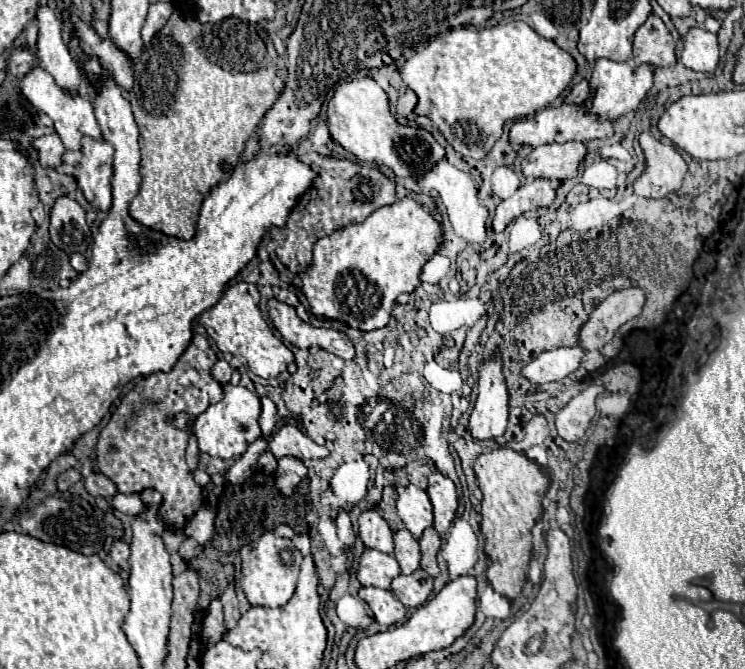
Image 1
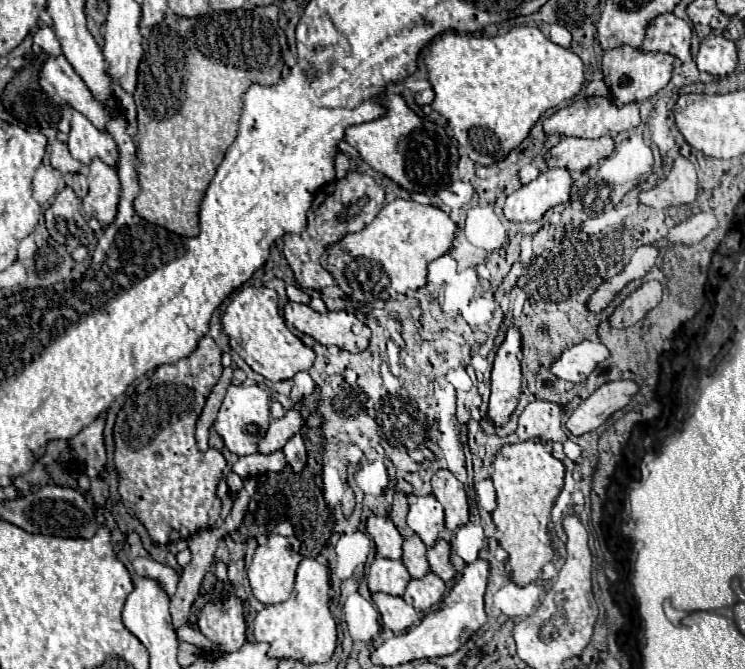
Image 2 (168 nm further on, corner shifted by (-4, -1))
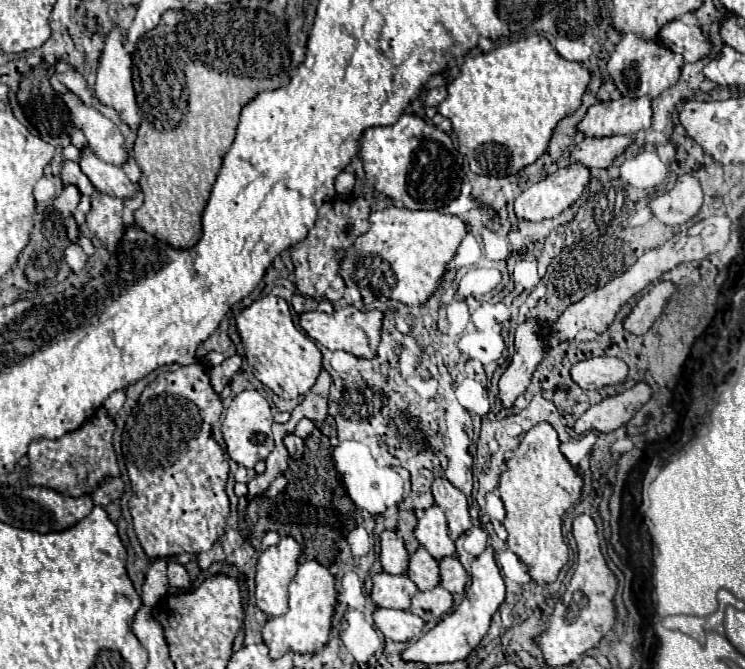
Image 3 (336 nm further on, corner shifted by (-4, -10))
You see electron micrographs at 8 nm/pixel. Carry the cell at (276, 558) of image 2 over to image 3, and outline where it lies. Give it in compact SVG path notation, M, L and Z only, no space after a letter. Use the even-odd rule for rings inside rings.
M285 536L277 546L267 548L257 562L255 602L267 616L287 612L287 584L297 572L301 546Z

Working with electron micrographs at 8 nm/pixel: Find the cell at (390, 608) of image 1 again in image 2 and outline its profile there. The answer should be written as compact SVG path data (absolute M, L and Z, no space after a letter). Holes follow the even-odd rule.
M373 593L371 597L381 613L383 627L387 627L395 633L409 629L419 619L417 611L409 603L405 603L401 597L393 597L387 593Z

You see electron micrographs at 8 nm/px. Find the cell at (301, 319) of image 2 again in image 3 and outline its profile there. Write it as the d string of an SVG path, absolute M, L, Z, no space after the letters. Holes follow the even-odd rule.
M343 306L339 312L323 314L323 312L305 312L299 316L301 328L307 332L309 338L317 340L319 344L327 346L329 350L343 350L357 358L375 358L377 346L381 342L381 326L383 326L383 312L369 310L361 312L355 306Z

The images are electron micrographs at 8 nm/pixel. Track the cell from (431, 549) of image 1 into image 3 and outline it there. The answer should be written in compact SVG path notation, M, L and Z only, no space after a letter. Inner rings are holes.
M447 556L439 562L439 568L441 568L441 586L445 590L449 590L451 594L463 596L463 590L465 590L465 584L467 584L467 572L461 566L459 558Z

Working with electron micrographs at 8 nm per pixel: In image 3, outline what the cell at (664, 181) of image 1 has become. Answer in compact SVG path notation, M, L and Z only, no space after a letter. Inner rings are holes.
M689 174L679 176L673 190L649 202L653 214L663 224L669 226L679 226L691 220L701 210L701 204L703 204L703 192L699 180Z

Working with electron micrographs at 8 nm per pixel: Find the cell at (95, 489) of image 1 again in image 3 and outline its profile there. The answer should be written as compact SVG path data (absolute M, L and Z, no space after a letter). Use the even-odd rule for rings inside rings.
M117 390L117 392L113 392L113 394L105 400L103 406L109 410L111 416L115 416L117 410L123 406L123 402L125 402L125 390Z

